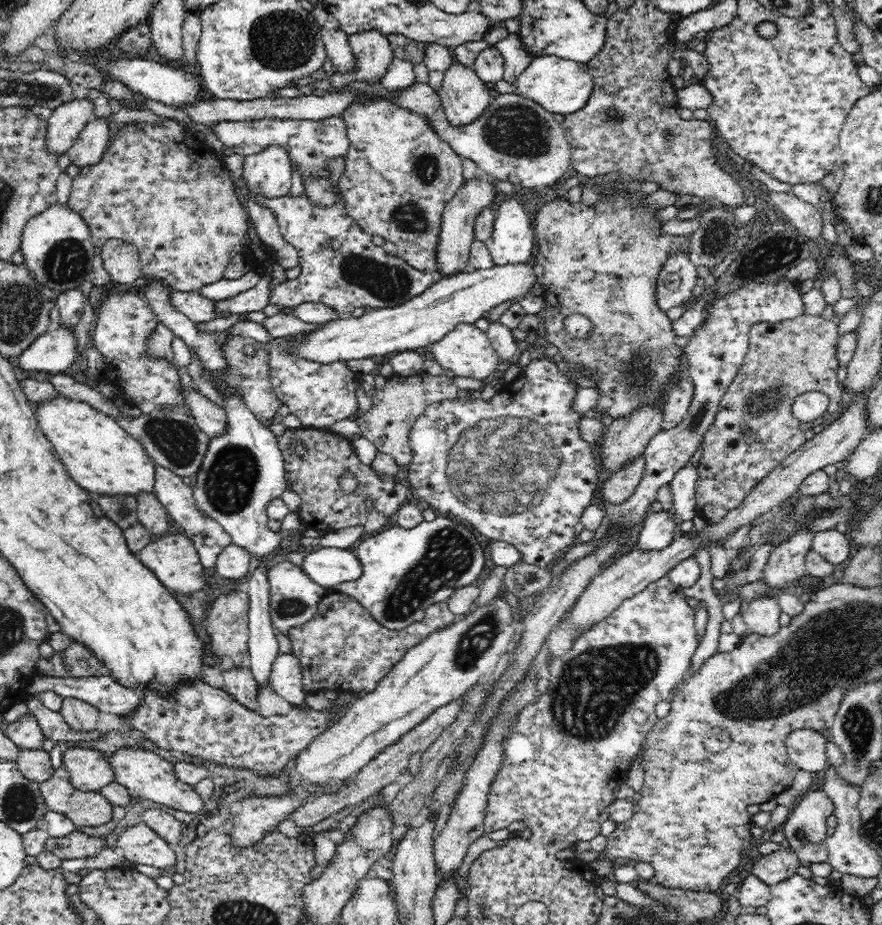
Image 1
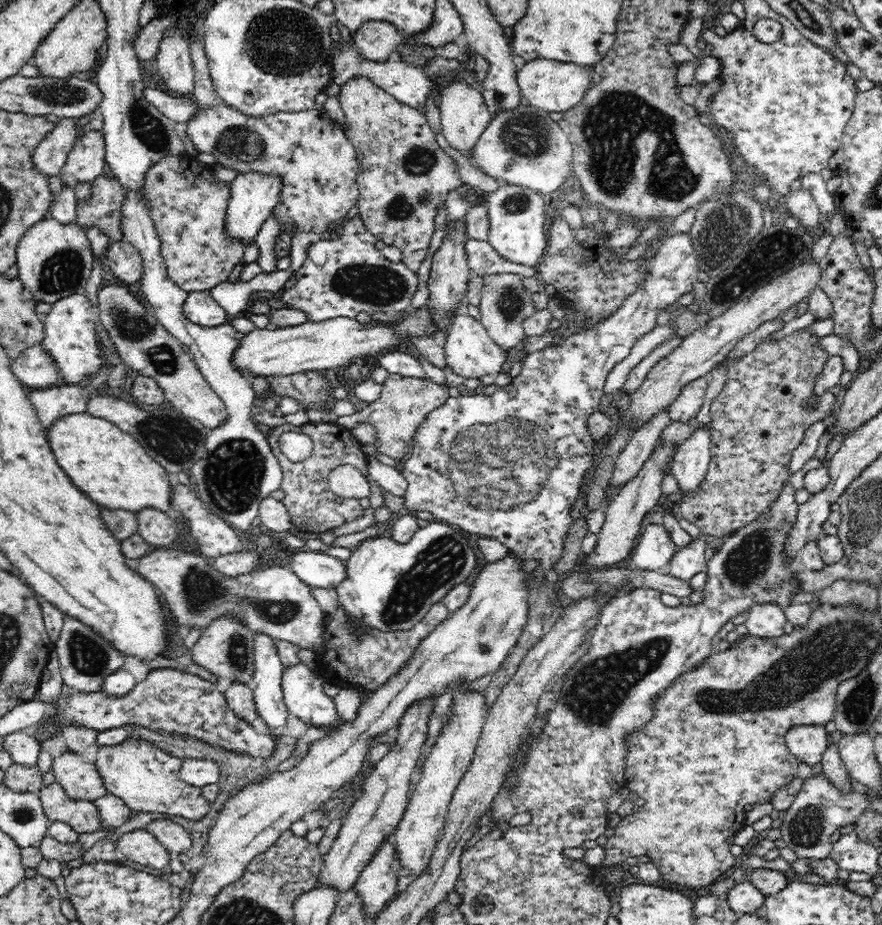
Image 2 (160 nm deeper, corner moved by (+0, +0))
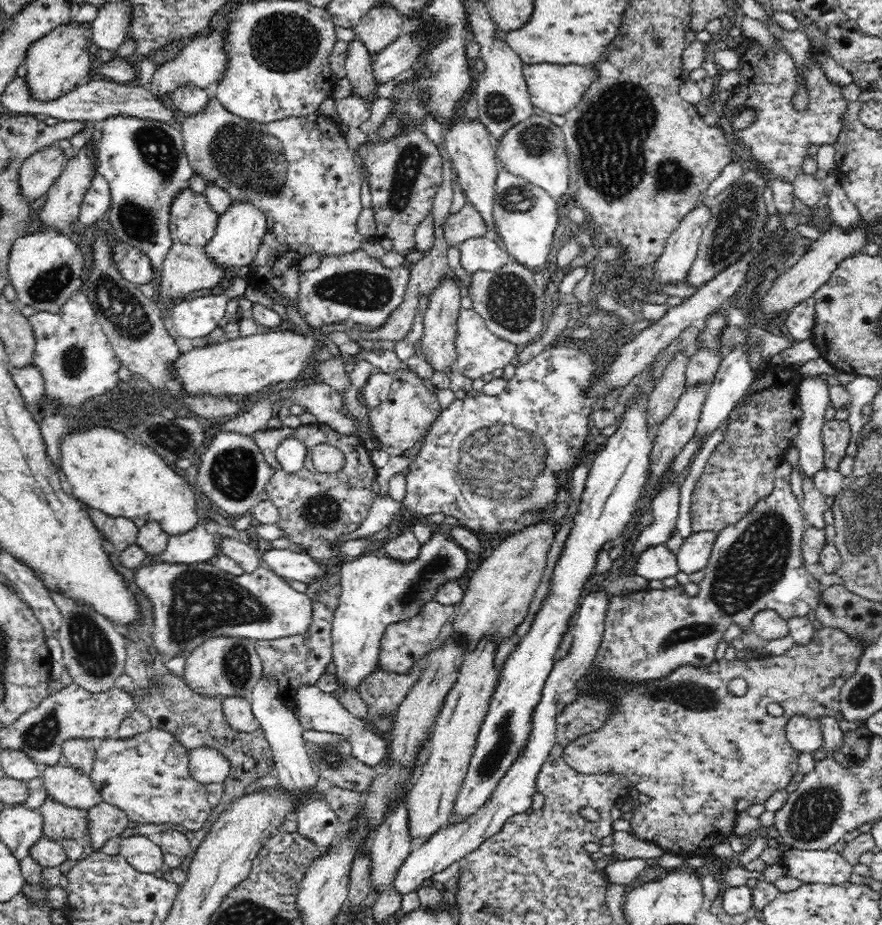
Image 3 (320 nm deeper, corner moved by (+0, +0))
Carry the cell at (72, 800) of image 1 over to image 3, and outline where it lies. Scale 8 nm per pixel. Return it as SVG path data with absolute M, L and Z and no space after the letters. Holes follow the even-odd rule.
M50 797L46 798L38 809L43 815L44 837L58 843L66 838L82 842L87 838L89 833L87 810L66 806Z

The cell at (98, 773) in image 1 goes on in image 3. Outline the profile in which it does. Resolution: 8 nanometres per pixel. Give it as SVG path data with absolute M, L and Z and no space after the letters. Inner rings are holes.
M68 765L42 768L40 771L46 795L66 806L88 810L103 802L88 774L78 772Z

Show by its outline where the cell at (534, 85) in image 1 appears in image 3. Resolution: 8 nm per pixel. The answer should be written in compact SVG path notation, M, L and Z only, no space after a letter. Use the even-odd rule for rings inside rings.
M542 62L540 64L525 65L523 75L532 104L540 108L547 115L564 115L569 110L576 108L582 100L588 87L596 80L596 70L590 65L560 65Z

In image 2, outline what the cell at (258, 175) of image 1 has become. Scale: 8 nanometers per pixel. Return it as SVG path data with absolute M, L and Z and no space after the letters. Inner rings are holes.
M242 171L231 182L231 198L227 202L226 229L231 238L244 240L244 246L252 245L266 222L266 218L272 214L278 205L280 193L282 193L283 181L276 173L264 173L264 171Z

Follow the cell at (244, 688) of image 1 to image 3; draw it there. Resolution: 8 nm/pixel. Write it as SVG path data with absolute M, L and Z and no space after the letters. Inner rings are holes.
M248 697L222 698L221 709L230 729L238 733L254 733L259 729L259 723L252 713Z

